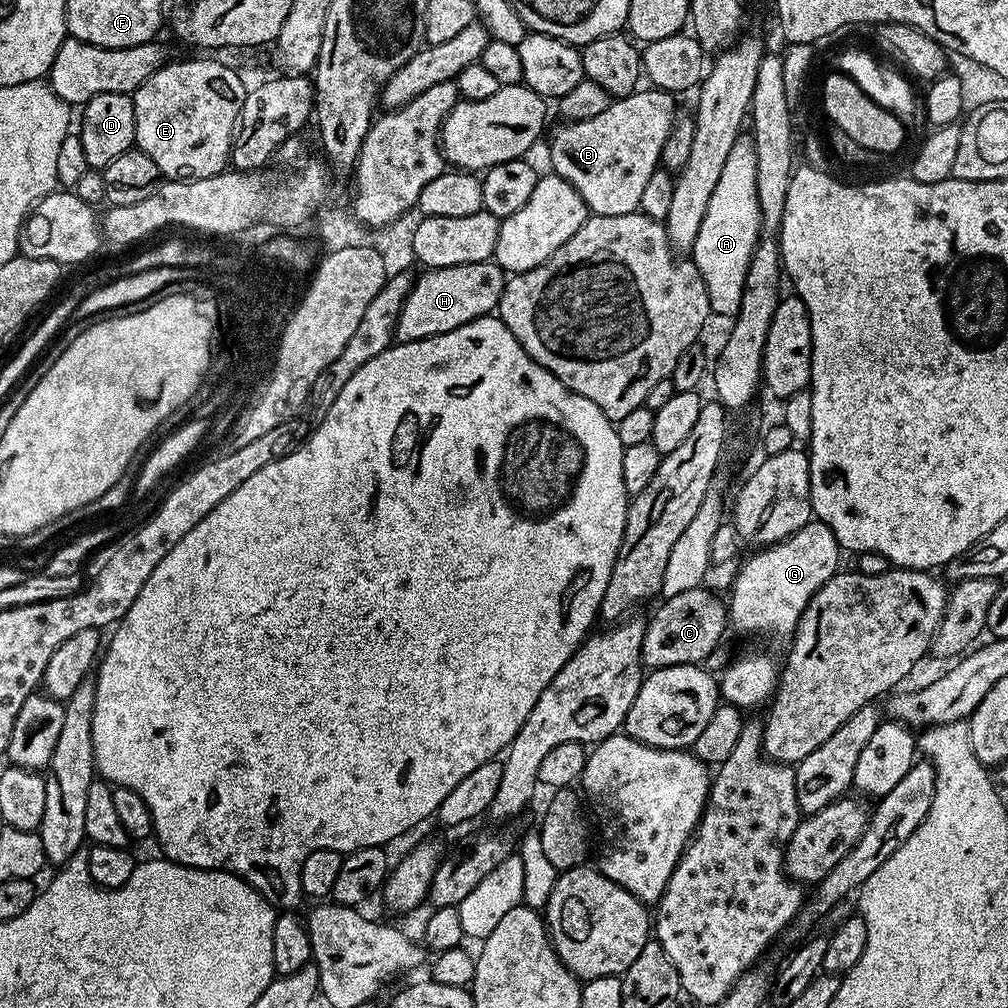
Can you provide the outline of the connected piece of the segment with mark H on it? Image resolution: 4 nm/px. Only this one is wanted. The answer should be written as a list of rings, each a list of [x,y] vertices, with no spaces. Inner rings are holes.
[[[486,260],[477,264],[434,268],[423,274],[425,276],[415,277],[396,323],[395,339],[405,344],[446,334],[466,322],[495,313],[506,279],[506,273],[499,264]]]

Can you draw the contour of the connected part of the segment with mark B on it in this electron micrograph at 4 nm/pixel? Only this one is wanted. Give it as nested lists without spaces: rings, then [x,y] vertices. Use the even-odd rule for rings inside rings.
[[[637,90],[630,96],[613,99],[609,108],[597,117],[565,123],[552,136],[552,168],[555,175],[568,180],[582,194],[589,213],[598,216],[617,216],[637,211],[642,198],[642,189],[650,182],[650,174],[658,170],[662,146],[678,119],[677,97],[671,92]]]

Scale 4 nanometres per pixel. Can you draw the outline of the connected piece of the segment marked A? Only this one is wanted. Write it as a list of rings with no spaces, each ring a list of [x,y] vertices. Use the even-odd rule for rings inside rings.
[[[740,135],[726,157],[722,178],[718,178],[718,186],[714,186],[714,198],[710,198],[710,206],[706,206],[706,218],[702,218],[702,227],[690,253],[692,263],[702,274],[702,282],[706,282],[712,312],[727,318],[735,317],[740,310],[746,270],[762,235],[756,189],[757,166],[751,135]]]

